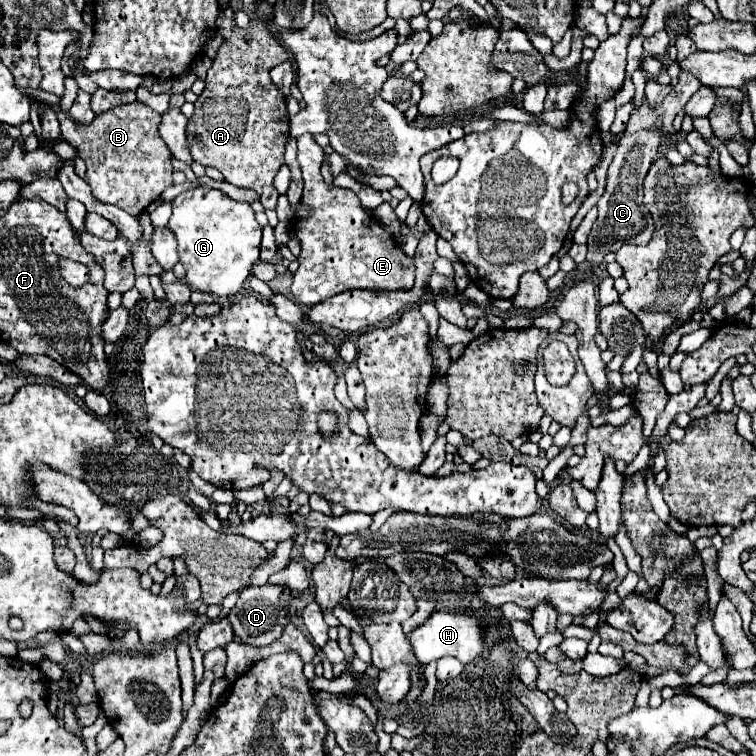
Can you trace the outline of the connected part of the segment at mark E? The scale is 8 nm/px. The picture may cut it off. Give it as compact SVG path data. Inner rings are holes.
M303 134L301 138L297 138L297 148L299 148L297 158L299 158L299 164L303 170L303 184L305 184L301 202L311 206L313 214L311 214L311 218L299 218L293 224L295 234L303 246L303 250L299 254L299 270L295 272L293 286L291 286L291 294L293 294L295 302L305 304L305 306L315 306L335 294L355 290L355 288L361 288L361 290L409 290L415 282L413 260L399 250L393 236L389 232L385 232L383 226L375 218L371 218L363 212L363 206L355 192L325 184L325 180L321 176L321 164L325 160L325 154L323 154L323 148L315 142L313 134Z

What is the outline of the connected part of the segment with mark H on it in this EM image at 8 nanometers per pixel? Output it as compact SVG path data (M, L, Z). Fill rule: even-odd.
M439 610L423 626L419 626L415 634L411 634L411 646L421 664L429 664L431 660L439 660L443 656L453 656L463 664L467 664L485 654L485 632L491 626L503 626L503 622L489 616L479 620L477 616L471 614L453 614L453 612Z

